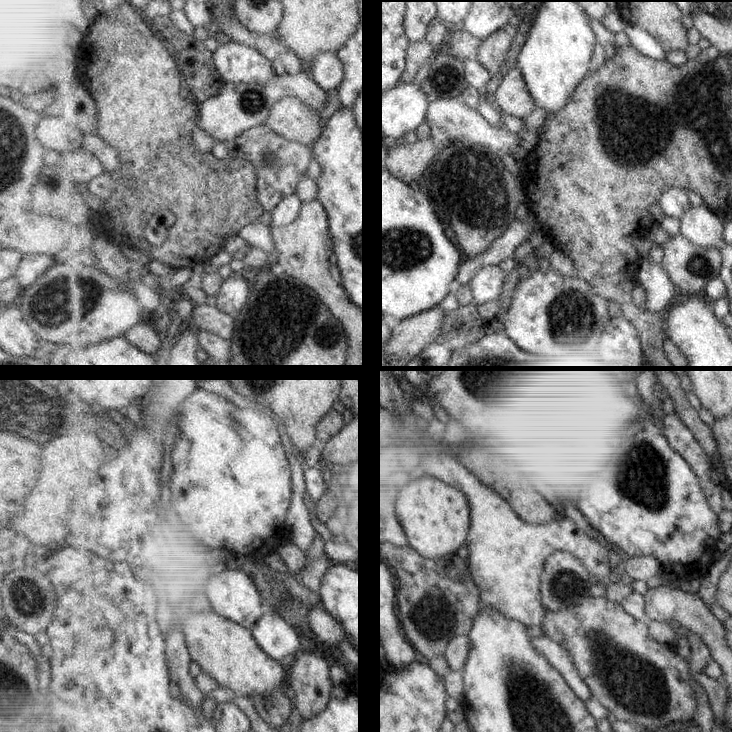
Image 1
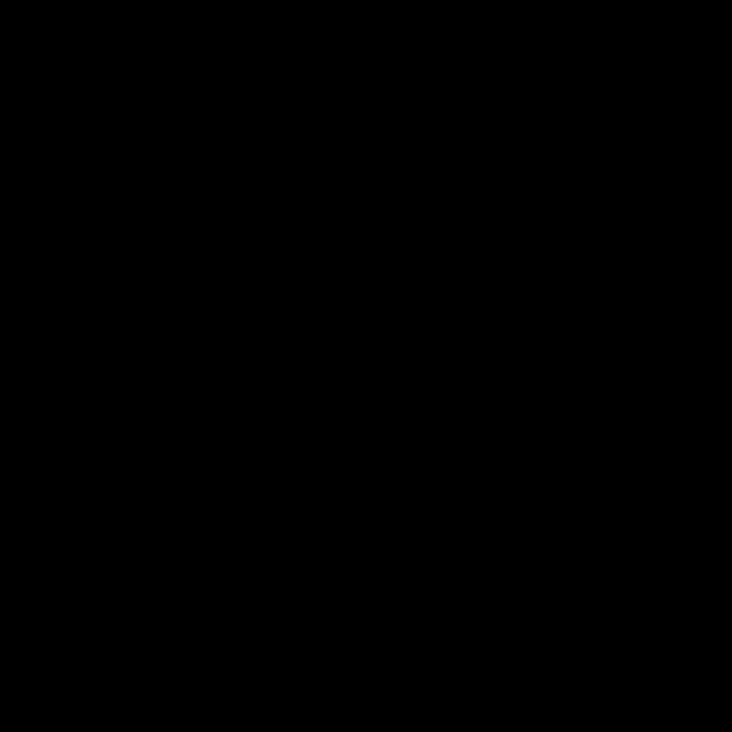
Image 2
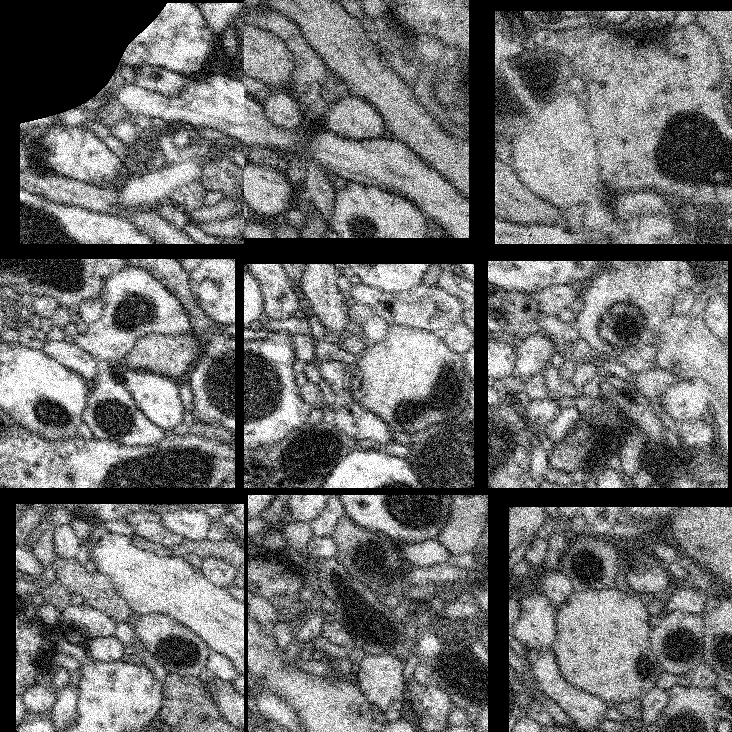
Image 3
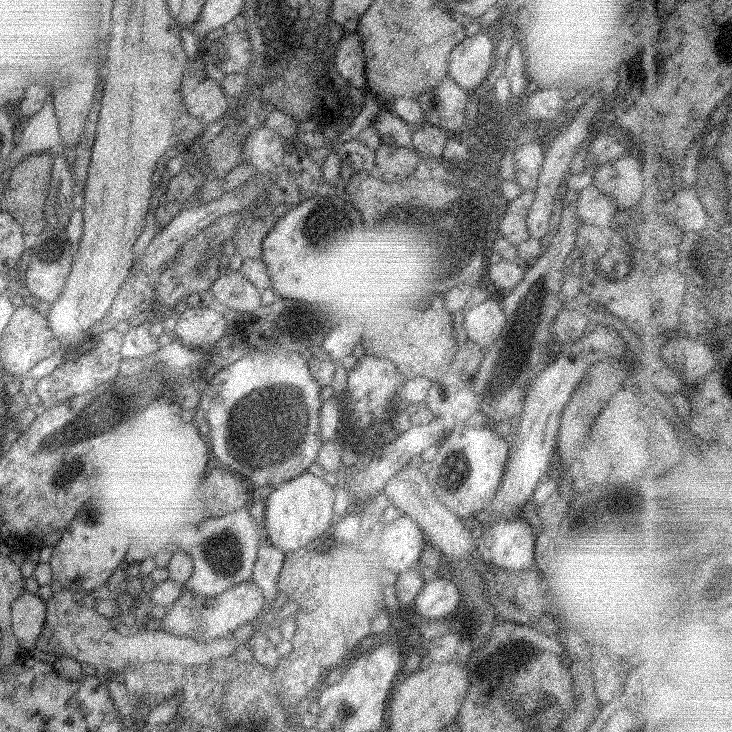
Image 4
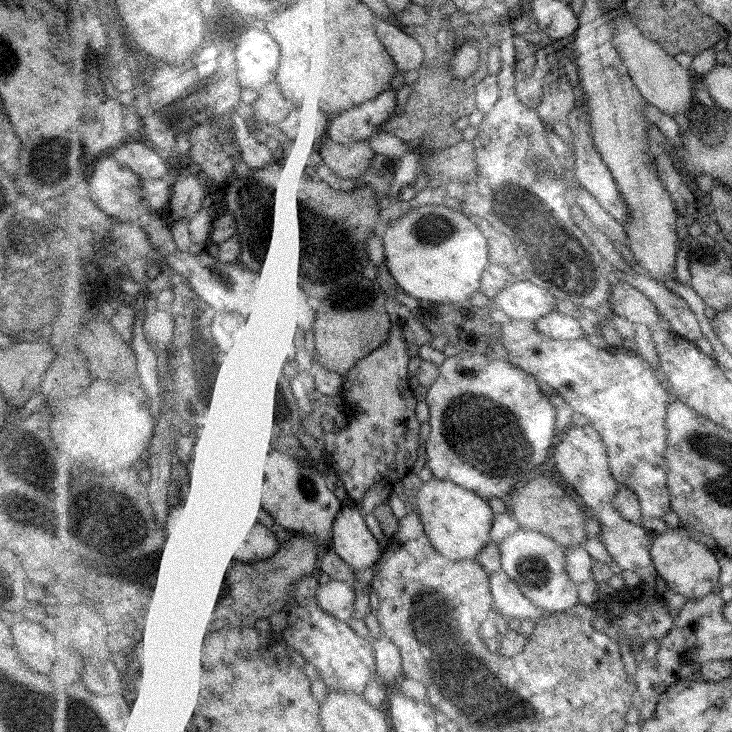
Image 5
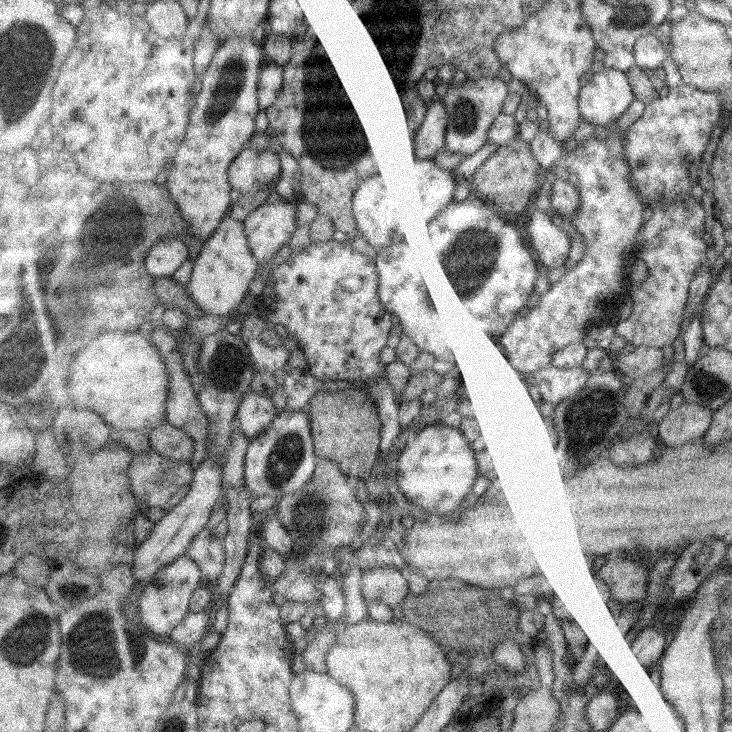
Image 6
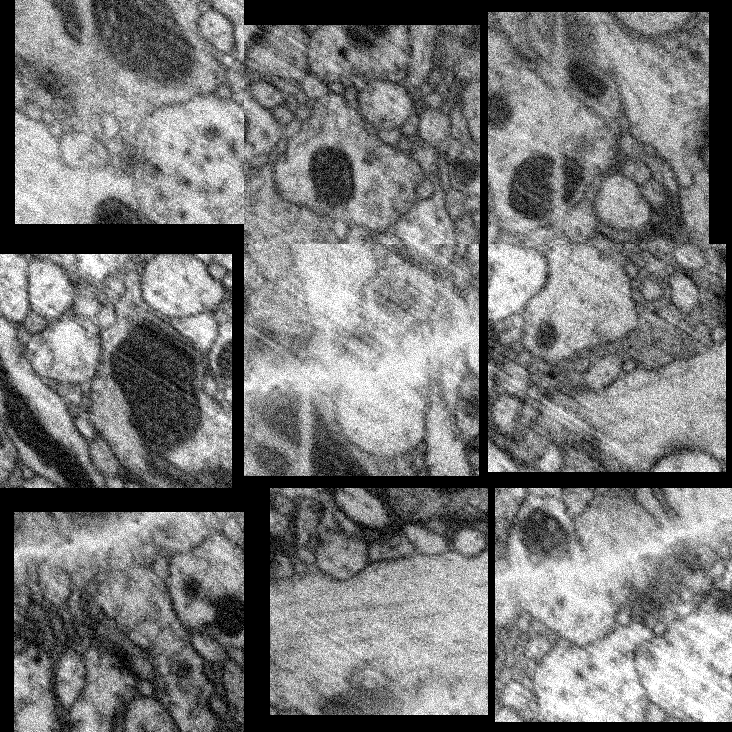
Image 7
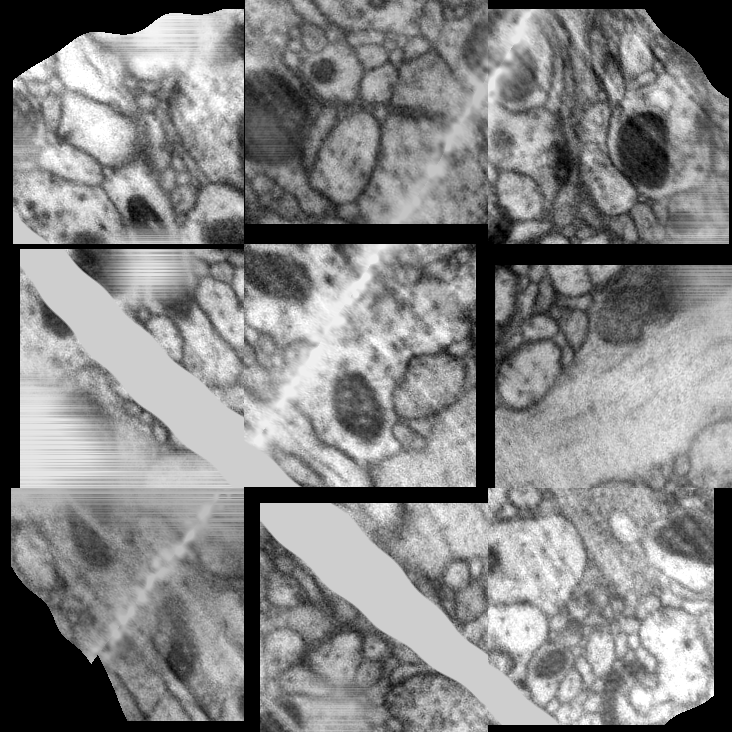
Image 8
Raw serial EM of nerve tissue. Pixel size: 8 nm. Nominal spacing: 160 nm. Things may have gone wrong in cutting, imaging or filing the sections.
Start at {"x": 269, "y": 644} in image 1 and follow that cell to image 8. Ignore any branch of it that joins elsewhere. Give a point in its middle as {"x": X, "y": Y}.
{"x": 290, "y": 290}

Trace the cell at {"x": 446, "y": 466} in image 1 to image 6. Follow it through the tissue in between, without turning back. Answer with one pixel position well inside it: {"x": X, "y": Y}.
{"x": 472, "y": 106}

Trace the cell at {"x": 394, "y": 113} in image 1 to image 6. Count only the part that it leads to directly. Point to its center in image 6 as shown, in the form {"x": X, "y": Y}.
{"x": 436, "y": 717}

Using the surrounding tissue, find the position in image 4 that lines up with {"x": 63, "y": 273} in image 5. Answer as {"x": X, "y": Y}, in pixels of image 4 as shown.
{"x": 658, "y": 275}

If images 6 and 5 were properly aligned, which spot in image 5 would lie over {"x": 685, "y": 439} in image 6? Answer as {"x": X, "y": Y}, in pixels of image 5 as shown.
{"x": 653, "y": 214}

